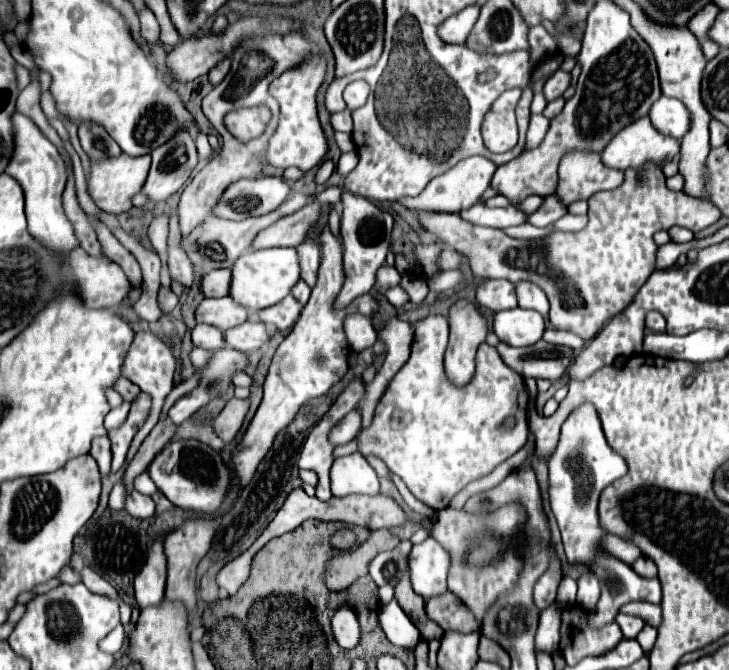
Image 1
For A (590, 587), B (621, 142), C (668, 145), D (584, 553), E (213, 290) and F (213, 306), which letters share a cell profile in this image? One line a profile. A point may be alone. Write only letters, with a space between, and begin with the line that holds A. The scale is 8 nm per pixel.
A
B C
D
E
F

